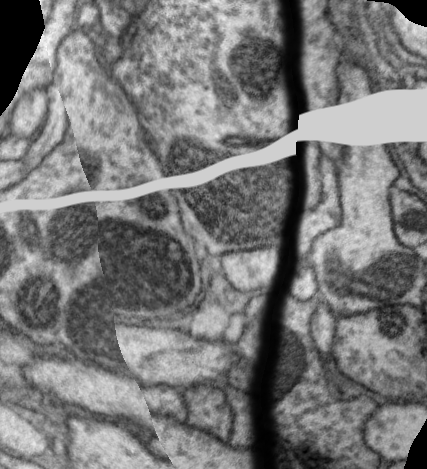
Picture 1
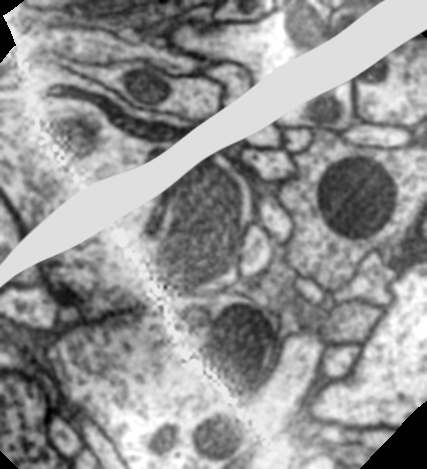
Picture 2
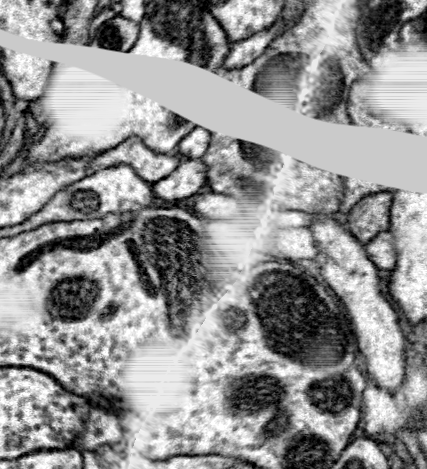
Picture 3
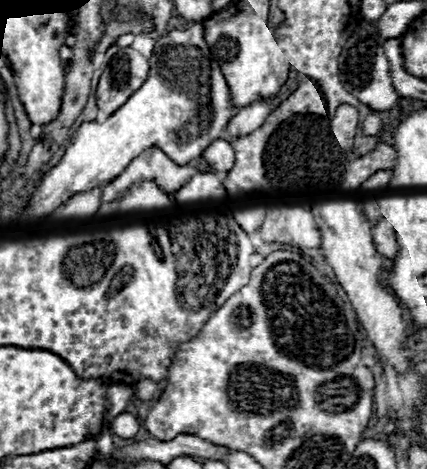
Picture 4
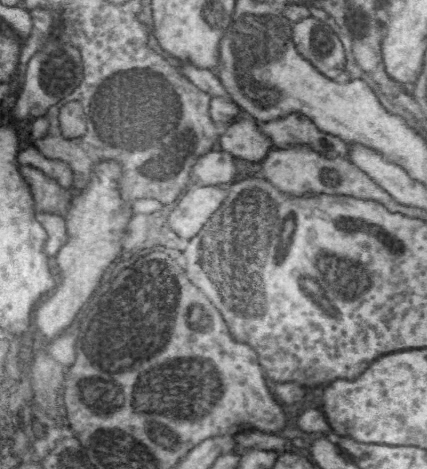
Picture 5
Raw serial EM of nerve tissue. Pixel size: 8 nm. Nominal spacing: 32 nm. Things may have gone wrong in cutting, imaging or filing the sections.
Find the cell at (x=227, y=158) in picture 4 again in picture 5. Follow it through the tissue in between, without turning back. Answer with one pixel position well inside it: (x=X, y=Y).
(x=221, y=111)

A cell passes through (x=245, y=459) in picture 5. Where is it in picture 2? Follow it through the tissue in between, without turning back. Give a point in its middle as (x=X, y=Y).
(x=63, y=436)

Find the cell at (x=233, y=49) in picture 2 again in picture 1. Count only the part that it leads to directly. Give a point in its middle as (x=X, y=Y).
(x=362, y=270)

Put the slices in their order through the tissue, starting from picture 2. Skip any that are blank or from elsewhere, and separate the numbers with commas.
2, 3, 1, 4, 5

